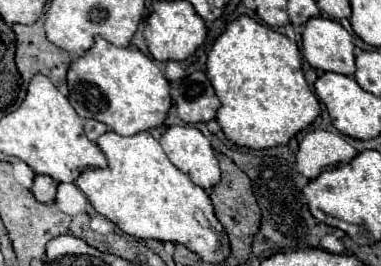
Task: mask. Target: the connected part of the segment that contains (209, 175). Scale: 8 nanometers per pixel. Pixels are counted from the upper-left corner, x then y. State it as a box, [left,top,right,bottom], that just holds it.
[160,126,220,190]

